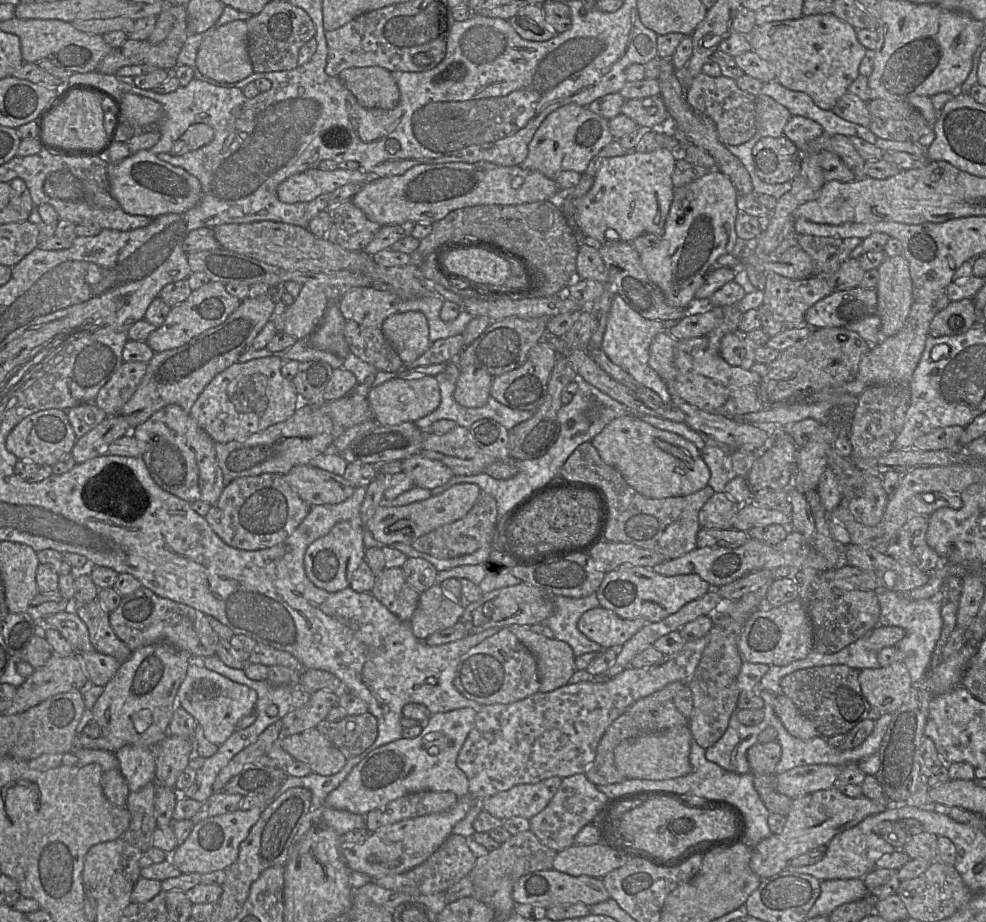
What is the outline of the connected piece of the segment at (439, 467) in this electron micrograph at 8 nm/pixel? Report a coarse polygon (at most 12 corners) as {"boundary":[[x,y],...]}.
{"boundary":[[420,454],[402,460],[414,486],[433,490],[454,475]]}

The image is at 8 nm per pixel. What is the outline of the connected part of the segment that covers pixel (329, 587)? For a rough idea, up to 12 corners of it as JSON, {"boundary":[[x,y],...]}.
{"boundary":[[343,521],[307,548],[315,586],[350,586],[365,560],[361,521]]}

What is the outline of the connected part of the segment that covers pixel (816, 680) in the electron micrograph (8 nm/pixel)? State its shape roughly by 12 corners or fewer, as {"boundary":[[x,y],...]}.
{"boundary":[[842,664],[784,676],[782,693],[824,738],[882,715]]}

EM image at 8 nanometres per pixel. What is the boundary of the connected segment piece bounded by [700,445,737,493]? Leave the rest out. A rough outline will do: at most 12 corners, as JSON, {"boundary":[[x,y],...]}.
{"boundary":[[706,445],[700,452],[710,470],[708,485],[725,492],[737,476],[725,447]]}

